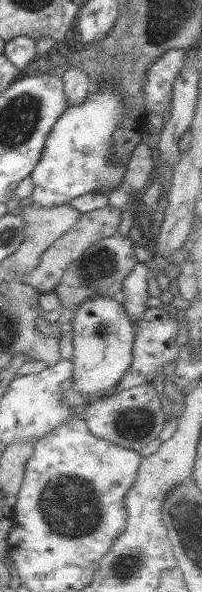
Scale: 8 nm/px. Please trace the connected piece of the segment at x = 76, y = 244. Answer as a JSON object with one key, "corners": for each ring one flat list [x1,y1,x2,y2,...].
{"corners":[[108,204,104,208,96,208,92,211,82,213,79,220,40,256,36,269,30,271,28,275,24,275,24,282,35,287,40,292,54,290,59,284,58,282,62,280,66,267,81,257,88,246,105,237,119,236,118,227,122,223,122,210]]}

